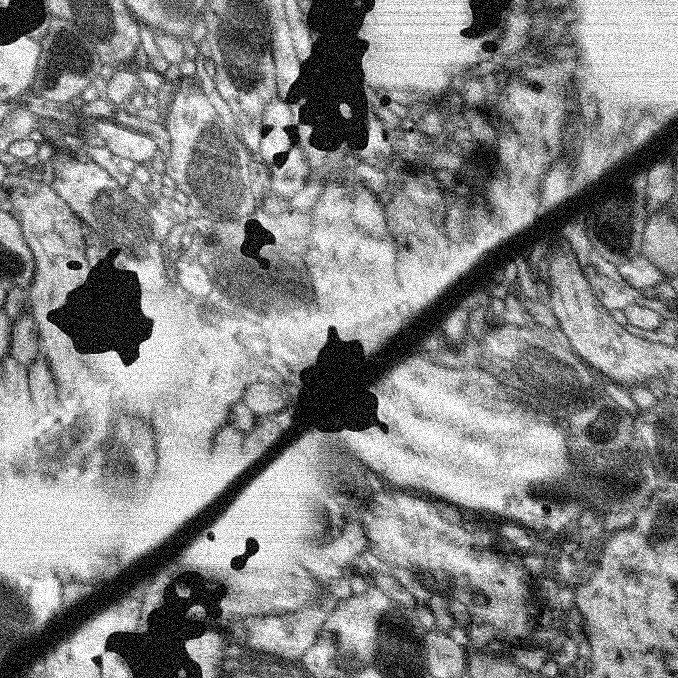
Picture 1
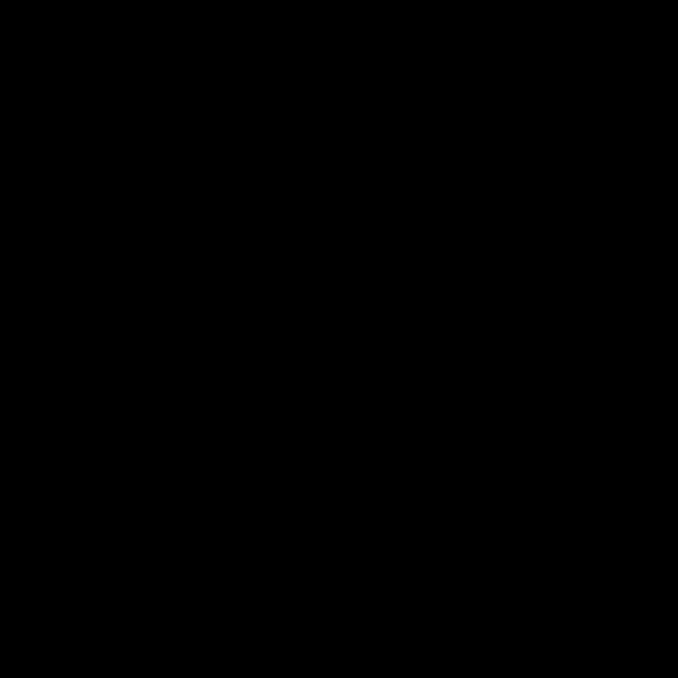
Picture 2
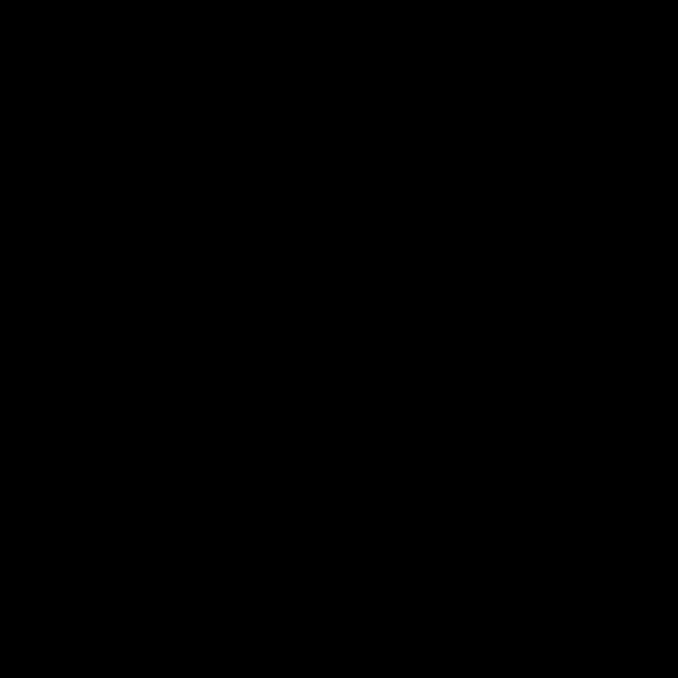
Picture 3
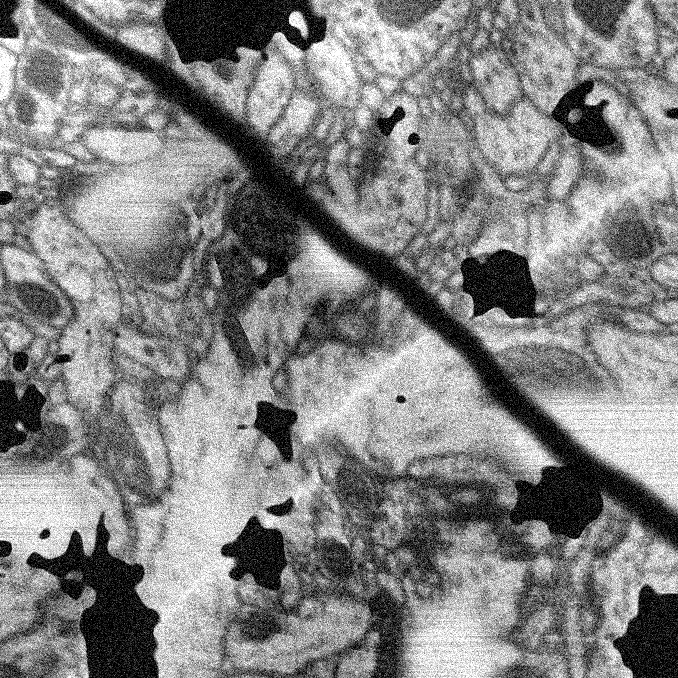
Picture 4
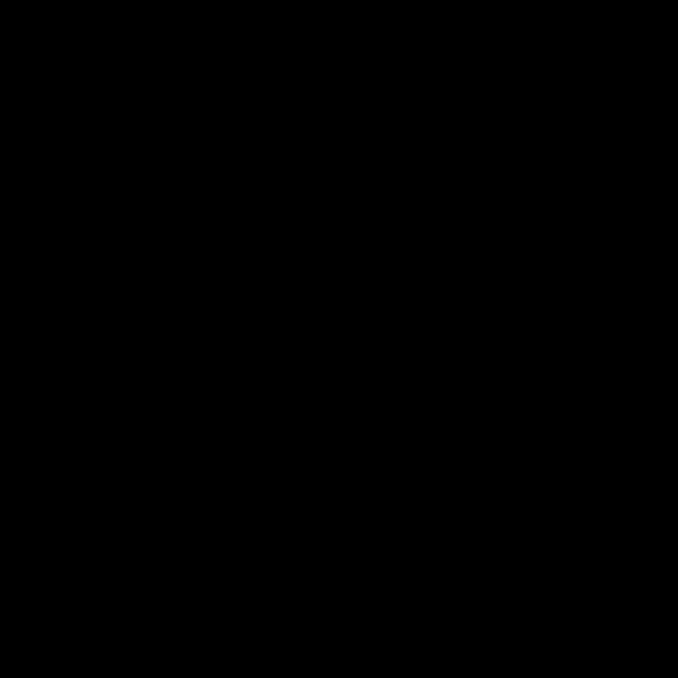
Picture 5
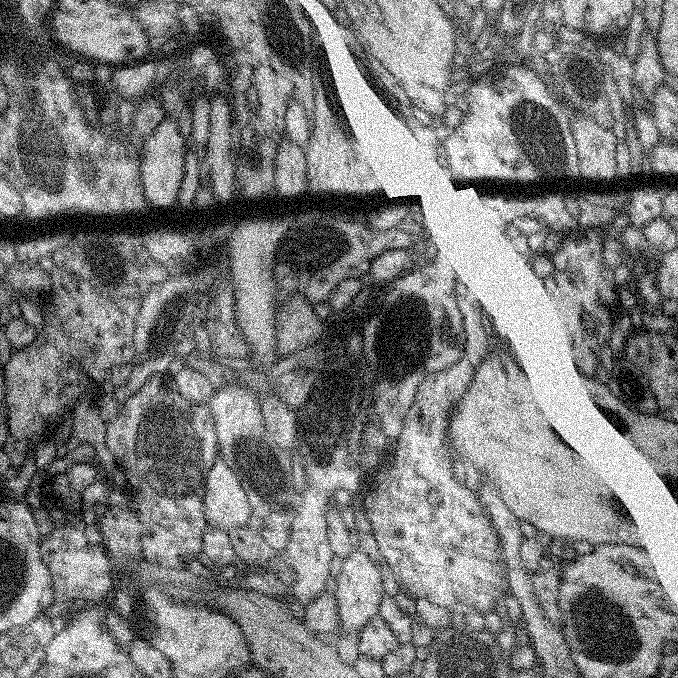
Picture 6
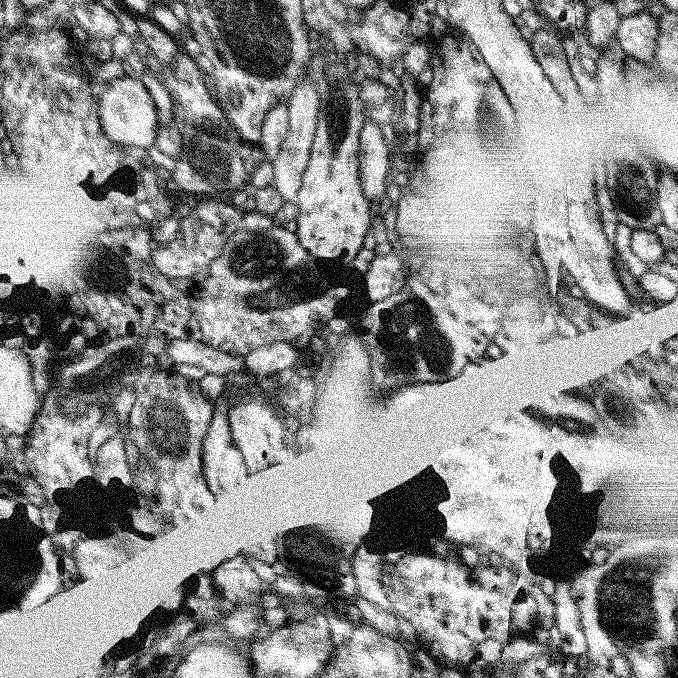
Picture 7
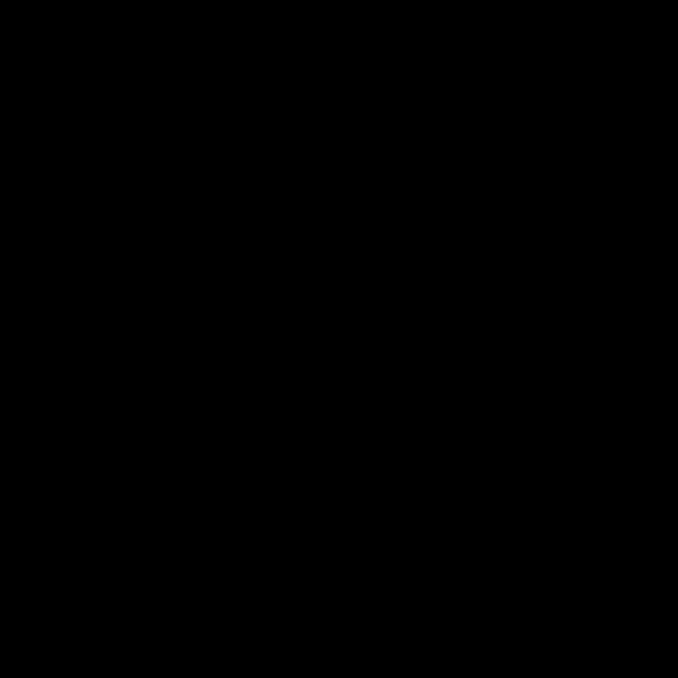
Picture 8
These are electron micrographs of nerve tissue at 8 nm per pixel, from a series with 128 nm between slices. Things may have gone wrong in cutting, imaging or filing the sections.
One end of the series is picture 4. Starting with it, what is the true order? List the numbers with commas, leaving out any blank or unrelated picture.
4, 1, 7, 6

